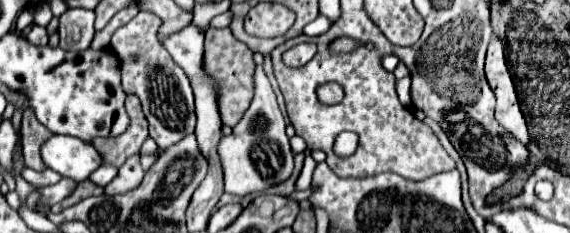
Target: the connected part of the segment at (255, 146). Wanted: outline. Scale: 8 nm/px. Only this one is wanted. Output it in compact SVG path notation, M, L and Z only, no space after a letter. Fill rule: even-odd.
M257 71L255 85L257 91L251 101L251 107L245 111L243 119L233 127L231 135L223 135L217 145L217 153L225 175L225 191L233 195L259 193L269 185L285 181L293 171L293 151L289 145L289 137L285 133L285 119L279 111L269 79L263 71Z

